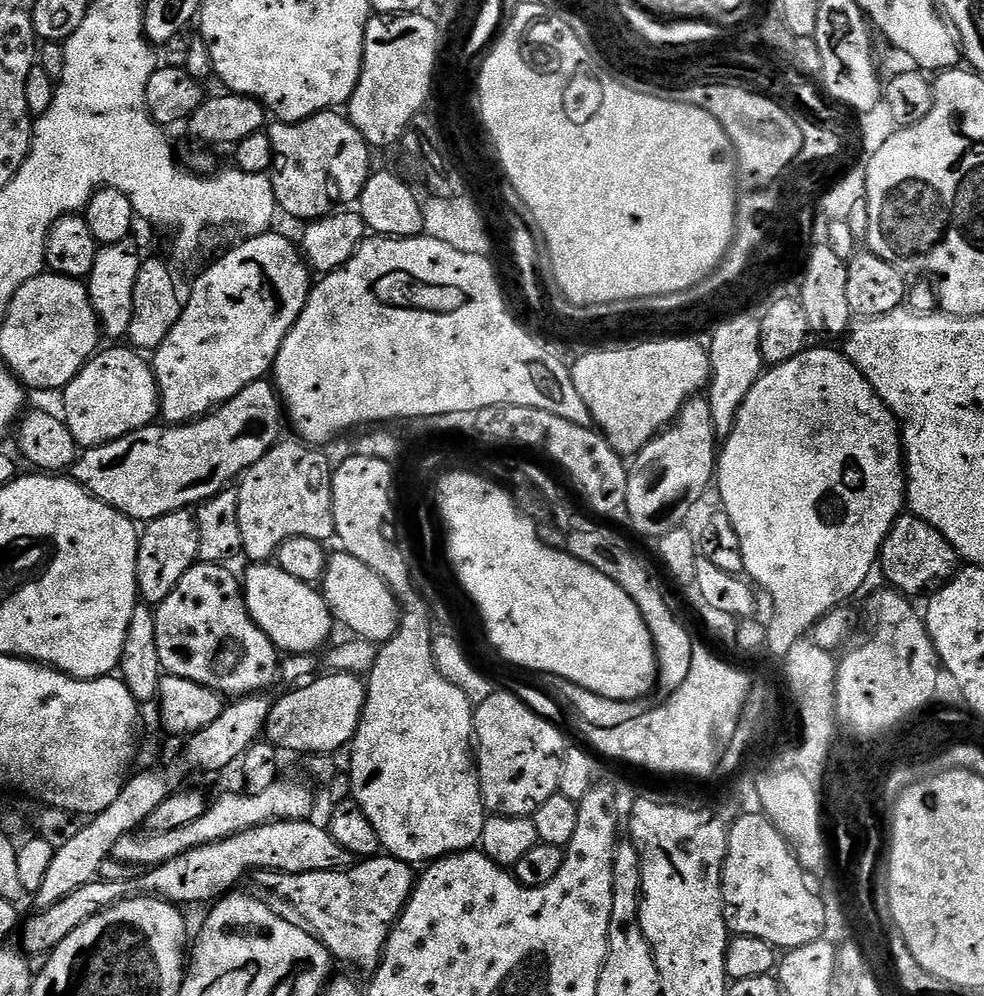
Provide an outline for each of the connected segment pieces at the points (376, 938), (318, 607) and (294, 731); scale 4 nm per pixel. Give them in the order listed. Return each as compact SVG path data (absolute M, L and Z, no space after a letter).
M381 854L361 859L343 872L286 876L282 872L257 871L254 879L266 891L289 900L300 911L299 919L311 929L321 944L328 947L339 963L341 960L360 972L371 974L380 965L388 935L412 896L414 868L402 860Z
M256 562L251 565L245 576L242 576L244 601L248 604L248 613L265 634L272 639L272 643L284 654L316 654L319 648L332 636L334 617L328 608L328 602L313 585L298 582L298 578L290 578L286 570L272 562Z
M344 672L322 676L303 686L293 687L296 688L293 692L273 703L266 729L267 743L285 753L305 754L335 754L339 748L347 749L351 745L364 713L365 681L359 675Z

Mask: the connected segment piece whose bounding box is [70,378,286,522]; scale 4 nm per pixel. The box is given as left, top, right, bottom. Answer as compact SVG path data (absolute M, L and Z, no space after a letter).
M265 378L248 384L246 390L221 404L215 412L209 412L198 420L160 427L149 426L123 436L121 440L87 449L72 465L71 479L77 484L83 484L103 504L117 508L133 522L157 520L171 512L192 510L209 500L211 496L217 496L237 478L243 477L248 469L253 468L271 448L280 443L280 431L286 428L286 413L275 383Z

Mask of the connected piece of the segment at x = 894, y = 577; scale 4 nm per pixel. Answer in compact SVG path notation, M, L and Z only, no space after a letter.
M902 514L894 522L882 546L878 572L892 583L889 585L895 591L909 598L917 598L916 596L924 595L927 597L930 590L944 587L948 581L956 577L961 564L962 561L954 546L950 546L950 542L946 542L946 538L942 538L942 534L934 530L934 526L930 526L917 516Z

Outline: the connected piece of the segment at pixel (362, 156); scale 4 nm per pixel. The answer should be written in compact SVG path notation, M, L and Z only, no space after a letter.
M329 110L301 121L275 121L269 125L267 134L276 154L275 169L270 175L283 215L285 212L296 220L311 222L329 215L334 206L352 206L359 201L372 173L372 150L345 115Z

